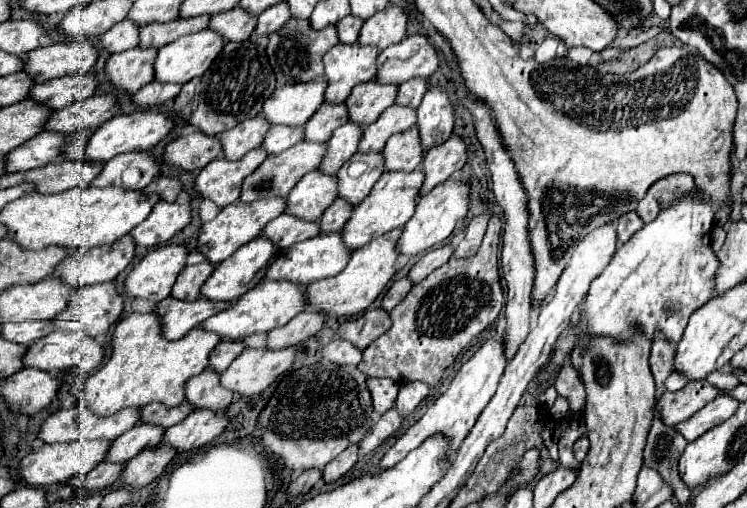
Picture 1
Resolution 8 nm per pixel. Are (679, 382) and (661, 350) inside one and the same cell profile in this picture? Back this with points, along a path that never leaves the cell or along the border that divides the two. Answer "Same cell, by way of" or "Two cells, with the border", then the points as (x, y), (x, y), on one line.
Two cells, with the border (663, 390), (664, 381), (666, 381), (666, 379), (674, 372)

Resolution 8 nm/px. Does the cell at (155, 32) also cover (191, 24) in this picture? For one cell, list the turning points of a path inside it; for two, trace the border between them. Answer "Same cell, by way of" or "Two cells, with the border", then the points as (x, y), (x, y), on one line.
Same cell, by way of (173, 25)

